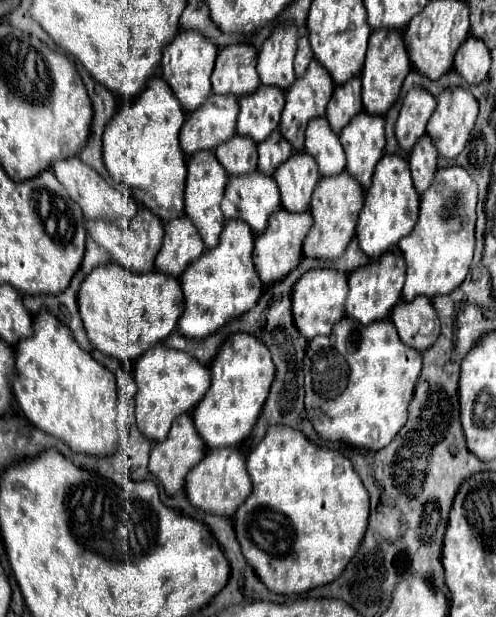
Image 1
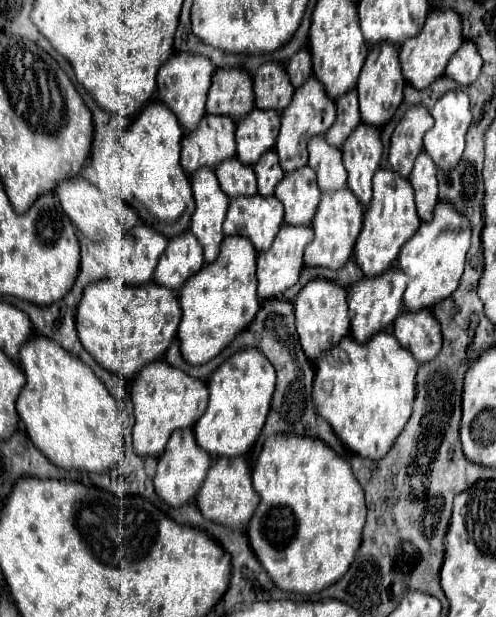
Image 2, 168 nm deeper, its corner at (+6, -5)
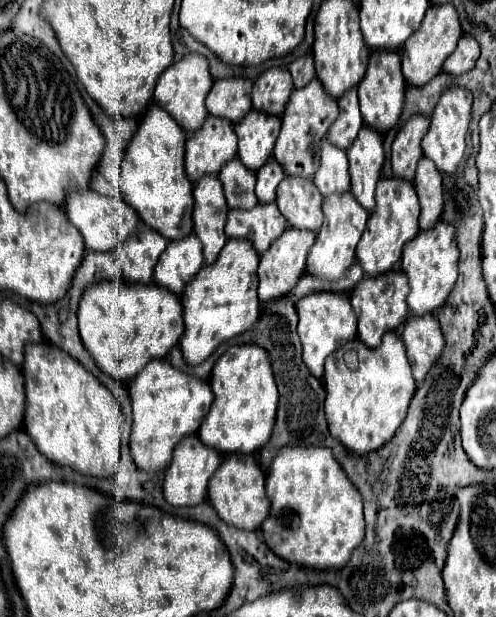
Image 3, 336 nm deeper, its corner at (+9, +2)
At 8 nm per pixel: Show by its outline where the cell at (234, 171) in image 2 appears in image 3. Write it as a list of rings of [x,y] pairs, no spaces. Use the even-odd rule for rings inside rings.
[[[234,157],[234,163],[226,163],[222,171],[218,173],[218,179],[222,181],[224,195],[230,209],[250,209],[258,203],[254,193],[254,179],[256,171],[250,171],[240,163],[240,159]]]

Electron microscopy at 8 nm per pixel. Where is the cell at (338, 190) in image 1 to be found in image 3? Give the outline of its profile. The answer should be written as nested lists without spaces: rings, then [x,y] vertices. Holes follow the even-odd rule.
[[[350,191],[346,195],[326,197],[324,203],[322,203],[322,211],[324,211],[324,223],[318,231],[316,243],[310,249],[308,259],[306,259],[306,271],[312,273],[312,275],[318,275],[322,279],[336,281],[346,273],[346,269],[354,261],[356,245],[358,245],[362,231],[366,227],[368,213],[366,213],[366,209],[362,209],[362,205],[354,199],[354,195]]]

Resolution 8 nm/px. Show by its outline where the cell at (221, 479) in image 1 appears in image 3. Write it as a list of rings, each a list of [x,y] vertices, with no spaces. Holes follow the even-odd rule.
[[[228,455],[222,461],[222,467],[214,473],[214,479],[210,479],[210,505],[216,509],[222,521],[228,525],[234,525],[238,529],[254,531],[260,527],[260,523],[266,519],[266,513],[270,509],[270,501],[264,493],[264,471],[256,463],[254,455]]]

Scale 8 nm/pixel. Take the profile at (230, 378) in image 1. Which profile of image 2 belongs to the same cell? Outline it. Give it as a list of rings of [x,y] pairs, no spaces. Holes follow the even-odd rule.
[[[245,348],[227,358],[209,378],[209,406],[207,412],[193,426],[197,444],[213,456],[241,456],[257,442],[275,390],[275,370],[271,362],[257,350]]]

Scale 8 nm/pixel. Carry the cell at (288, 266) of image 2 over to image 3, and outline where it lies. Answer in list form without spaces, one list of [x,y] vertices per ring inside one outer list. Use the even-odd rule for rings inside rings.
[[[288,227],[282,233],[282,239],[278,239],[278,243],[274,243],[274,247],[270,247],[270,251],[260,255],[260,267],[258,267],[258,297],[260,301],[272,301],[272,299],[280,299],[282,295],[290,293],[290,289],[296,285],[298,277],[302,275],[304,267],[306,267],[306,255],[310,251],[310,247],[316,241],[316,233],[308,231],[308,229],[292,229]]]

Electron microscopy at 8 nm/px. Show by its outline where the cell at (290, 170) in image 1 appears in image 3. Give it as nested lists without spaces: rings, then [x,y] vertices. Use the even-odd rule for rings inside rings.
[[[286,177],[278,185],[276,205],[280,213],[286,217],[290,227],[318,231],[322,225],[322,205],[324,197],[314,187],[312,181],[302,177]]]

